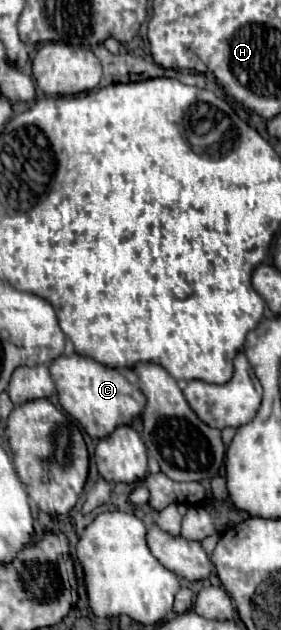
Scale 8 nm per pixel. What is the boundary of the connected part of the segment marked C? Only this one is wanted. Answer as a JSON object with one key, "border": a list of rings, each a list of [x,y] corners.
{"border":[[[82,355],[58,357],[50,367],[62,409],[74,417],[92,439],[110,437],[118,425],[132,425],[146,407],[144,393],[134,387],[120,369],[108,369]]]}

